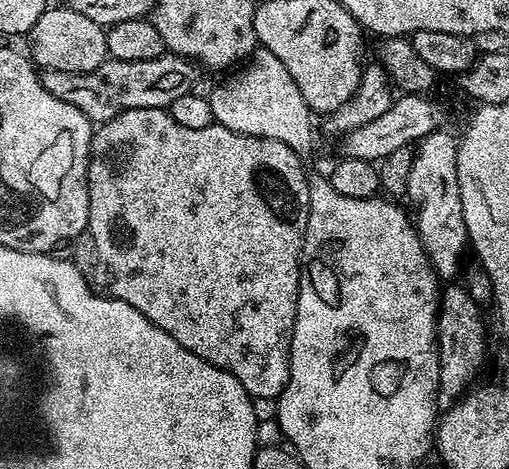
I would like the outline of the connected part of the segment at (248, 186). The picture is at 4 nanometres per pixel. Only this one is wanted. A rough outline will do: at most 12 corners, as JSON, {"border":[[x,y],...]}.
{"border":[[163,108],[99,125],[107,291],[249,397],[290,374],[310,177]]}

